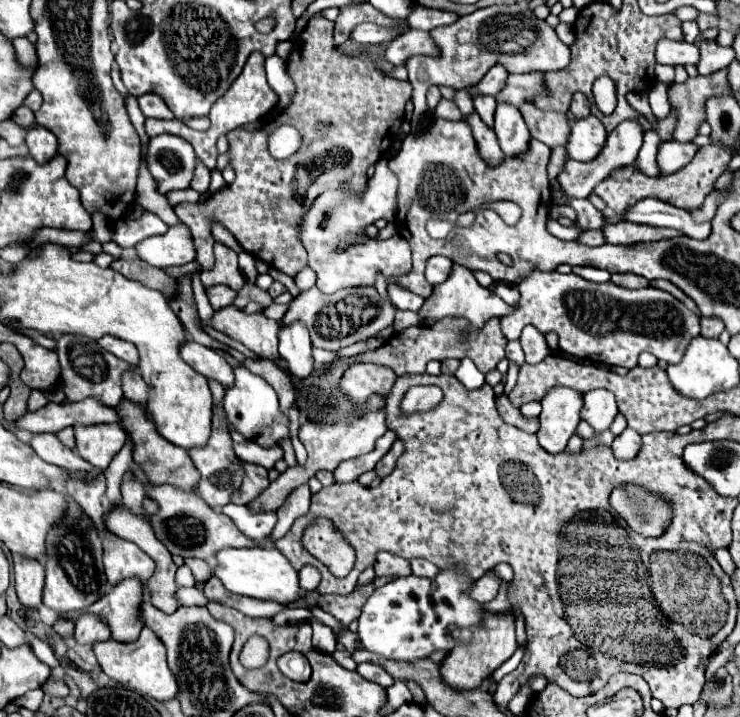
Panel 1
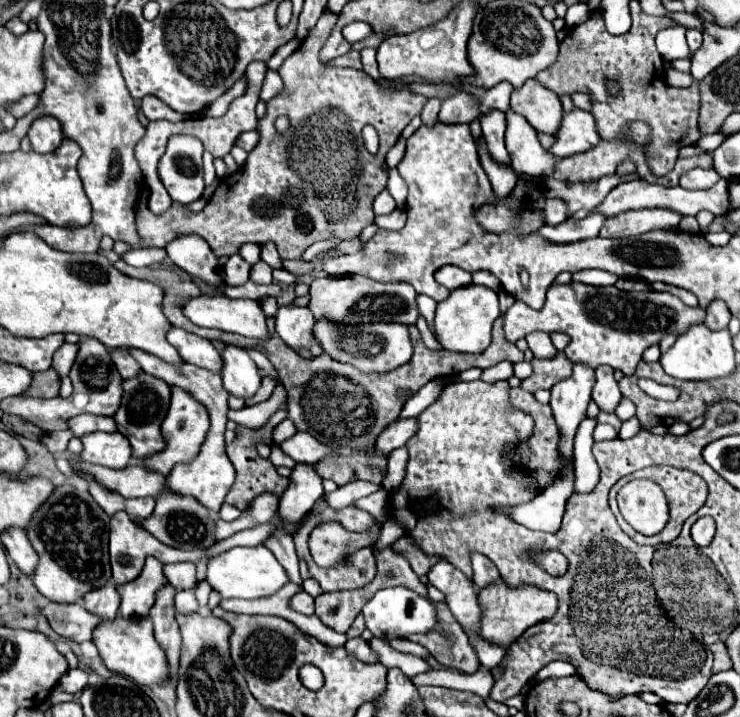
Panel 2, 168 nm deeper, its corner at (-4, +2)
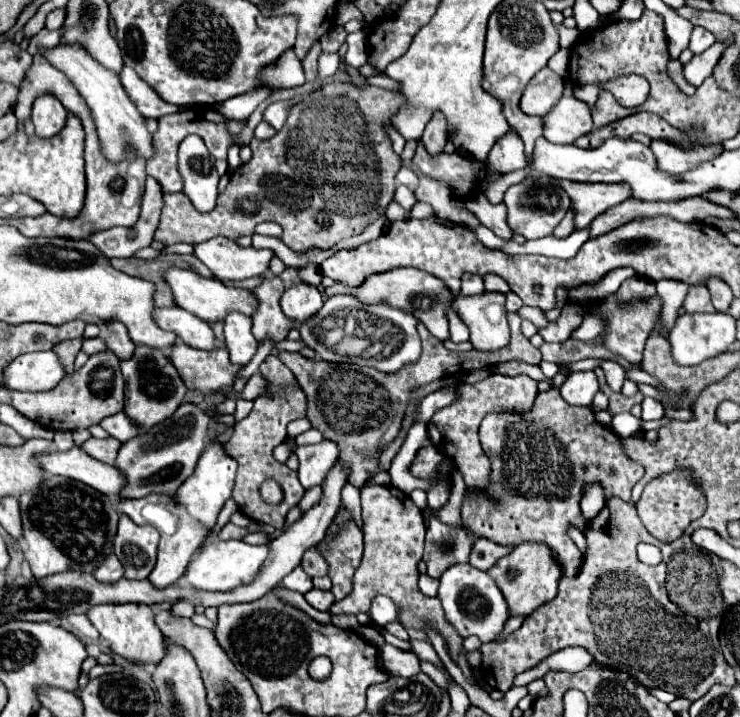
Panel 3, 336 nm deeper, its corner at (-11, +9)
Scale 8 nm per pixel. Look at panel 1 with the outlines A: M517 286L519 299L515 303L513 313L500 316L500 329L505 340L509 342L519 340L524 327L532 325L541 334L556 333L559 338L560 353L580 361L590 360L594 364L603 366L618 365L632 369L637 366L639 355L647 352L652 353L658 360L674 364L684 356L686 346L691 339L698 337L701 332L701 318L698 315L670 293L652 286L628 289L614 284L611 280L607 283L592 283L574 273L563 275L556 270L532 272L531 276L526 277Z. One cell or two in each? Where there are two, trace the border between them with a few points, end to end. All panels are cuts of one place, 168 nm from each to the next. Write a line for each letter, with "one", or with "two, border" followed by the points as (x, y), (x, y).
A: one

